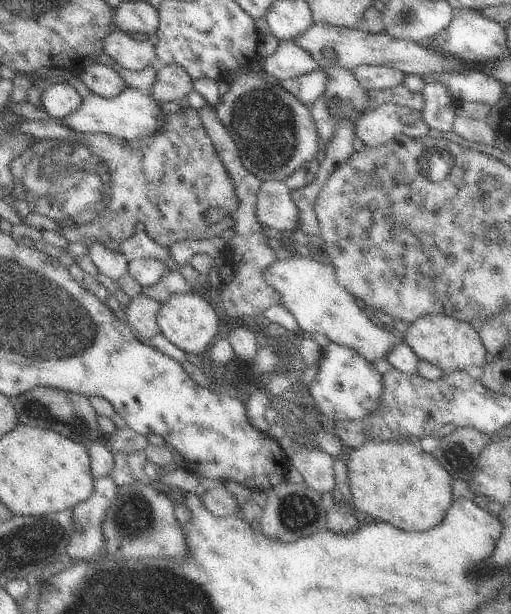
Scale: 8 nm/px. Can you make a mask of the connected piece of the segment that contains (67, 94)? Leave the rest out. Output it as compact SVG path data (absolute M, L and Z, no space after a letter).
M56 83L44 86L43 94L40 96L40 107L51 119L61 119L71 116L83 99L79 92L68 83Z

